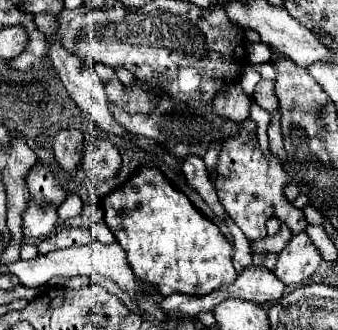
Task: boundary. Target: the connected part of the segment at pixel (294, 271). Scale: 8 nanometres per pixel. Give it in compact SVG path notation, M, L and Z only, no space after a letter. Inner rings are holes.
M297 233L289 245L279 253L275 263L275 275L285 285L297 285L311 277L321 263L321 255L307 233Z

